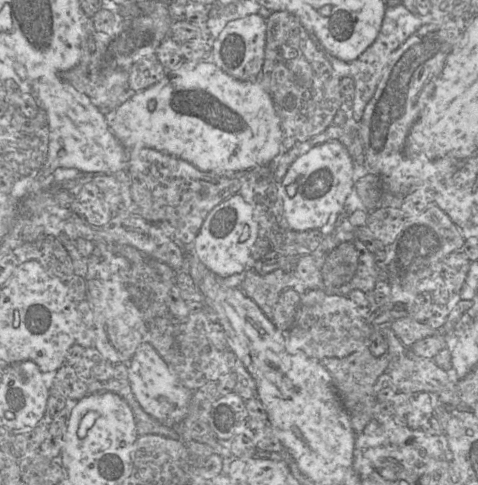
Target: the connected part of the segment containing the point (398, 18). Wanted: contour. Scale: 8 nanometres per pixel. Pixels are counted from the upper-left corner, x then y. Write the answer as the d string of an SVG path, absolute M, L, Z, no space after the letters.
M401 3L395 7L386 7L381 28L375 41L355 60L346 62L329 54L320 40L313 32L308 32L311 40L314 40L318 48L327 56L333 70L339 78L349 76L354 80L355 91L352 97L352 118L360 122L367 103L372 98L377 84L379 83L386 67L390 61L390 55L422 25L422 19L419 15L414 15Z

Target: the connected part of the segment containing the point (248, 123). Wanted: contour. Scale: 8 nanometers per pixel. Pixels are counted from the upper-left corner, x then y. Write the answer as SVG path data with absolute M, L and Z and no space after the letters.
M184 60L176 69L165 70L159 82L134 92L111 114L106 115L110 130L127 151L132 148L152 148L214 174L248 172L269 164L282 151L282 128L269 93L257 82L232 78L213 62Z

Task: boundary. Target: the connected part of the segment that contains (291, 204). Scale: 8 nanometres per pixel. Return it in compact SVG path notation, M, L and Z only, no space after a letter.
M338 140L315 145L294 160L279 184L276 215L294 231L332 225L353 186L353 162L346 147Z

